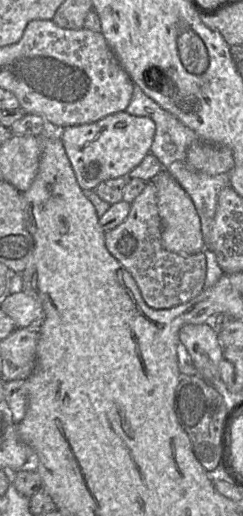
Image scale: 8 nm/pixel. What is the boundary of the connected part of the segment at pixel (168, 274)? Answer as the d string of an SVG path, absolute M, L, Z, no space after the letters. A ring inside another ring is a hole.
M146 182L143 191L130 204L126 219L104 235L108 252L131 274L144 302L153 309L169 309L192 300L204 290L206 276L206 258L202 251L192 255L167 251L162 245L161 234L162 223L157 206L156 188L152 182Z

